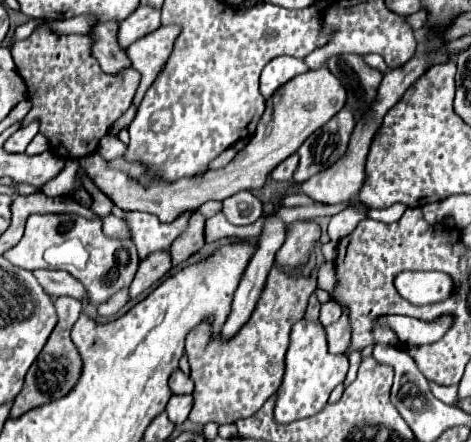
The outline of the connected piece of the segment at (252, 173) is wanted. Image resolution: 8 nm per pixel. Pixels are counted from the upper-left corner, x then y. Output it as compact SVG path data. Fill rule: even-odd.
M327 68L309 70L283 84L279 88L277 102L273 102L273 96L267 100L265 114L261 116L253 138L221 170L209 170L209 174L201 174L199 178L183 178L171 184L147 182L143 178L143 166L131 166L131 162L123 162L123 158L107 162L99 154L87 156L87 162L83 162L83 170L93 178L97 188L101 188L119 208L151 212L161 218L161 222L171 222L175 214L181 214L183 210L197 210L207 200L223 200L241 190L259 190L271 170L285 158L295 154L305 138L327 124L343 108L343 104L345 90L341 82Z

